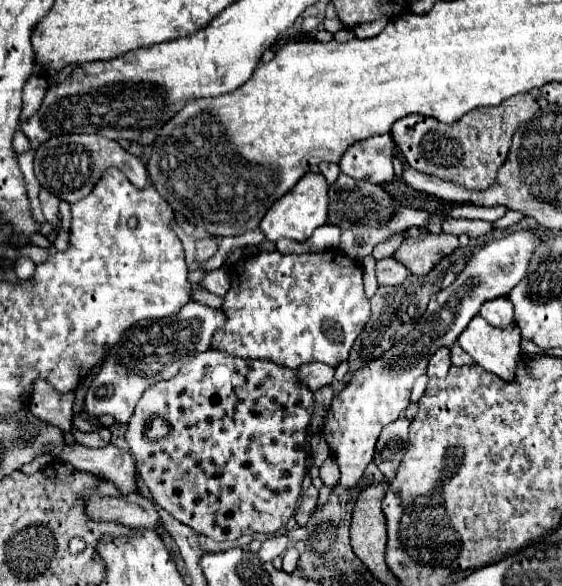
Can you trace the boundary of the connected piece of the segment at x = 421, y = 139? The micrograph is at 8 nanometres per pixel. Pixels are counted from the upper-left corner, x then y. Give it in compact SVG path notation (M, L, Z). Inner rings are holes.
M530 94L512 96L498 108L474 108L458 124L442 124L428 116L404 116L394 122L392 138L404 160L418 172L438 176L442 180L466 186L470 190L486 190L494 184L504 164L514 130L540 110Z

